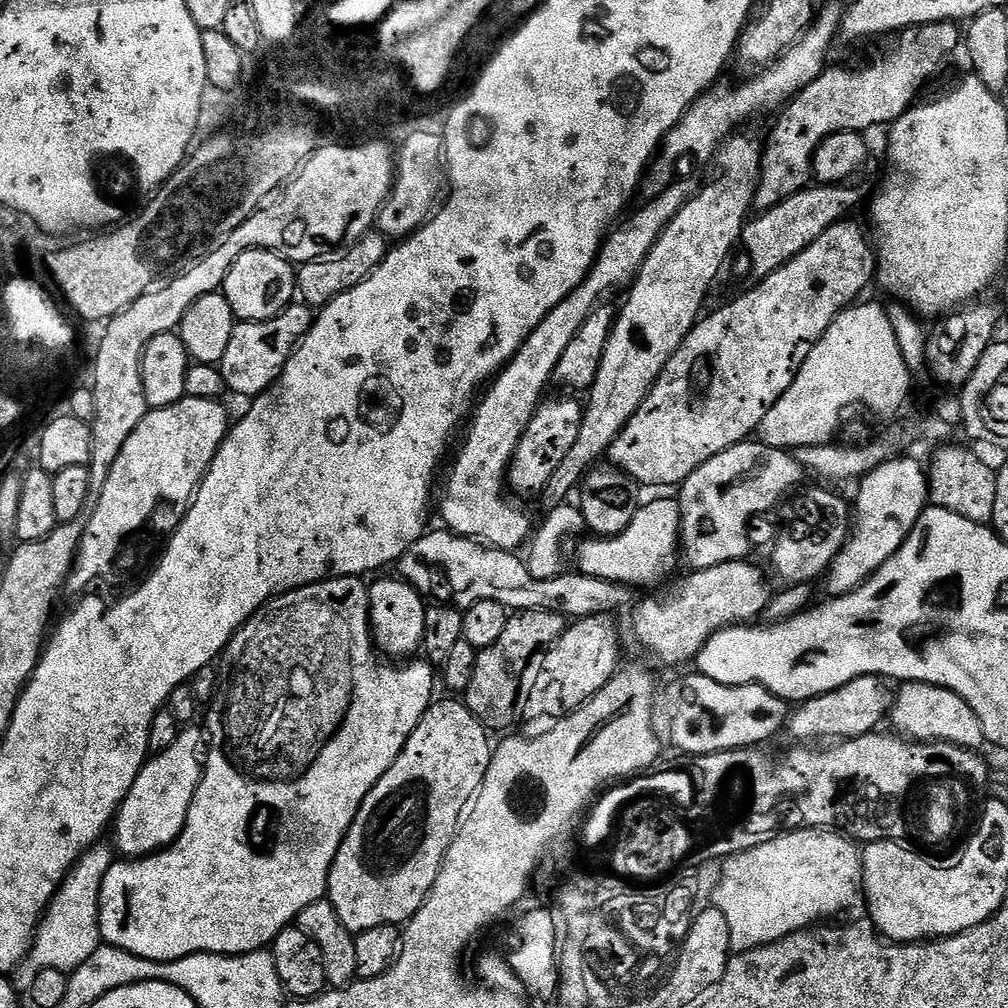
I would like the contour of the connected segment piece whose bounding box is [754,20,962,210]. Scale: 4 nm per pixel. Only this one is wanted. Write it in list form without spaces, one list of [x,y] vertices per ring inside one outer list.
[[[951,20],[906,28],[881,56],[874,57],[861,68],[825,67],[820,76],[787,101],[775,117],[776,125],[768,141],[765,139],[762,144],[755,207],[760,210],[773,208],[778,202],[786,202],[786,198],[795,192],[809,187],[813,179],[812,159],[821,142],[830,134],[864,134],[875,124],[891,125],[913,107],[918,100],[916,92],[922,91],[943,70],[952,51],[961,47],[962,32],[956,28],[959,27]]]

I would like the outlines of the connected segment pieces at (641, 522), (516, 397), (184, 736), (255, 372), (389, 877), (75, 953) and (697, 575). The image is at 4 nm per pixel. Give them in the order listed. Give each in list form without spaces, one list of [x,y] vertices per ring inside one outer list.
[[[675,499],[652,500],[634,514],[634,522],[620,536],[588,538],[576,552],[575,567],[588,576],[637,586],[652,584],[668,576],[678,564],[680,546],[680,506]]]
[[[691,179],[673,183],[669,188],[662,189],[653,200],[646,201],[628,221],[625,219],[619,226],[613,227],[600,247],[588,277],[562,302],[558,302],[558,306],[554,306],[554,310],[550,310],[542,322],[538,322],[526,342],[522,342],[511,364],[498,373],[479,397],[467,425],[468,436],[456,458],[442,500],[442,516],[451,531],[489,547],[508,551],[517,551],[518,546],[531,537],[530,518],[522,508],[524,506],[509,497],[502,498],[504,492],[506,494],[508,466],[514,450],[526,426],[530,426],[530,418],[534,418],[537,408],[545,399],[544,391],[548,383],[553,383],[558,358],[562,358],[574,334],[578,334],[586,318],[603,301],[600,299],[607,292],[631,285],[646,262],[654,242],[658,242],[662,230],[666,230],[674,214],[678,214],[678,210],[682,210],[682,206],[694,194]]]
[[[188,726],[181,730],[170,747],[145,760],[138,778],[134,778],[134,786],[130,786],[130,794],[126,794],[120,803],[120,811],[114,821],[114,848],[121,857],[139,858],[162,852],[182,834],[194,794],[204,776],[198,729]]]
[[[293,302],[274,318],[262,322],[249,320],[237,323],[226,354],[222,354],[218,369],[229,393],[255,398],[261,396],[279,378],[286,362],[296,353],[296,347],[312,329],[313,309],[303,302]]]
[[[456,698],[448,699],[452,700],[437,699],[428,707],[414,734],[410,734],[402,754],[398,754],[390,770],[386,770],[370,794],[366,794],[334,858],[326,899],[334,906],[342,926],[354,934],[374,930],[374,926],[407,925],[427,900],[452,839],[460,831],[462,817],[486,778],[494,751],[493,741],[488,741],[489,729],[481,724],[467,704]]]
[[[107,843],[95,844],[82,857],[64,879],[64,885],[56,891],[56,896],[44,913],[36,938],[28,957],[11,973],[10,979],[16,986],[17,993],[27,994],[30,986],[34,986],[34,978],[42,974],[42,970],[62,970],[71,974],[102,943],[100,935],[100,891],[102,882],[114,863],[114,852]]]
[[[735,560],[701,572],[689,571],[688,577],[678,581],[664,597],[652,596],[640,605],[637,603],[631,609],[633,638],[664,664],[695,661],[715,632],[755,621],[752,619],[757,619],[772,600],[774,588],[768,585],[763,570],[752,563]]]

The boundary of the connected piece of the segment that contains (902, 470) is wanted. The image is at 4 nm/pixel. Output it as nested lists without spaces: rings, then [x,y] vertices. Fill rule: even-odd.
[[[910,459],[879,464],[859,481],[851,532],[826,573],[829,597],[845,596],[862,587],[887,560],[894,558],[896,551],[914,530],[924,509],[929,507],[929,473],[924,464]]]

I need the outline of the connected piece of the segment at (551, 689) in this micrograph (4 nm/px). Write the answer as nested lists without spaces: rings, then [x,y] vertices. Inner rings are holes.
[[[607,614],[569,623],[556,643],[543,653],[544,665],[537,676],[535,673],[522,704],[525,717],[528,715],[532,720],[540,720],[543,716],[563,718],[581,708],[611,682],[621,667],[620,632],[612,620],[615,619]]]

